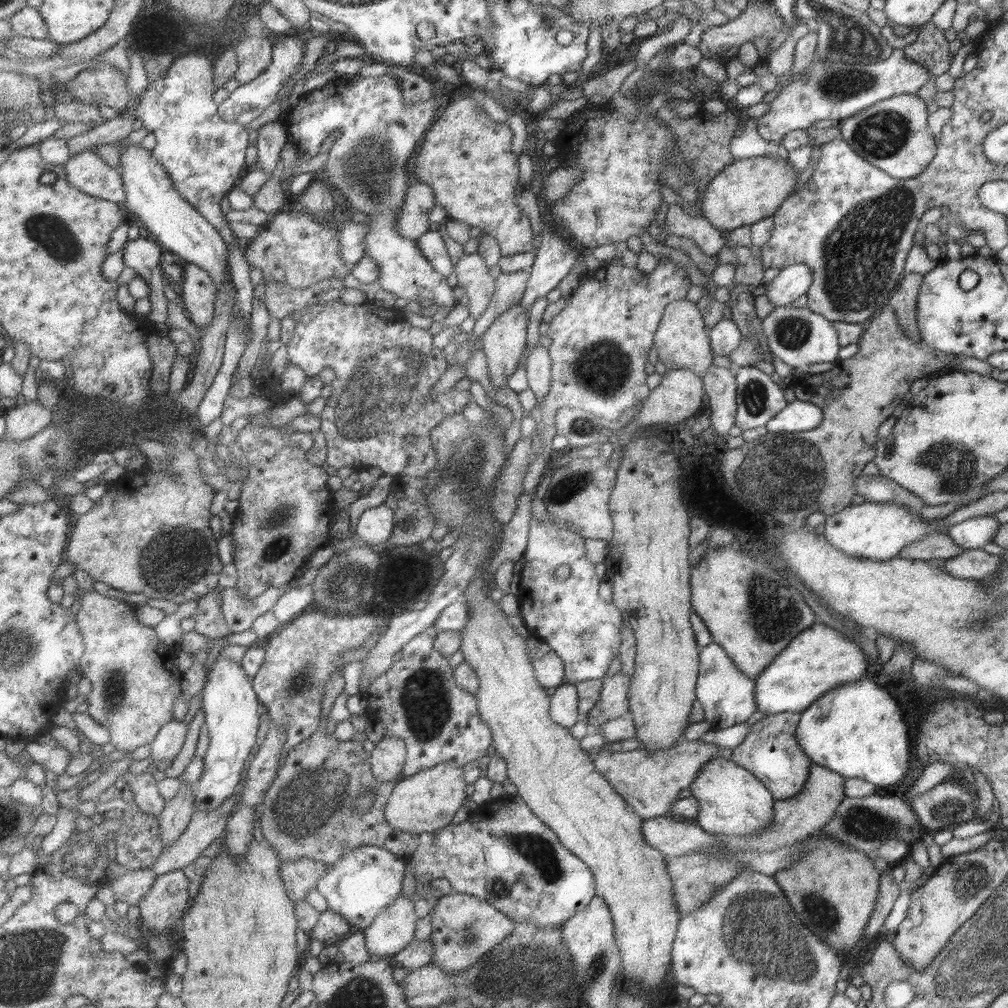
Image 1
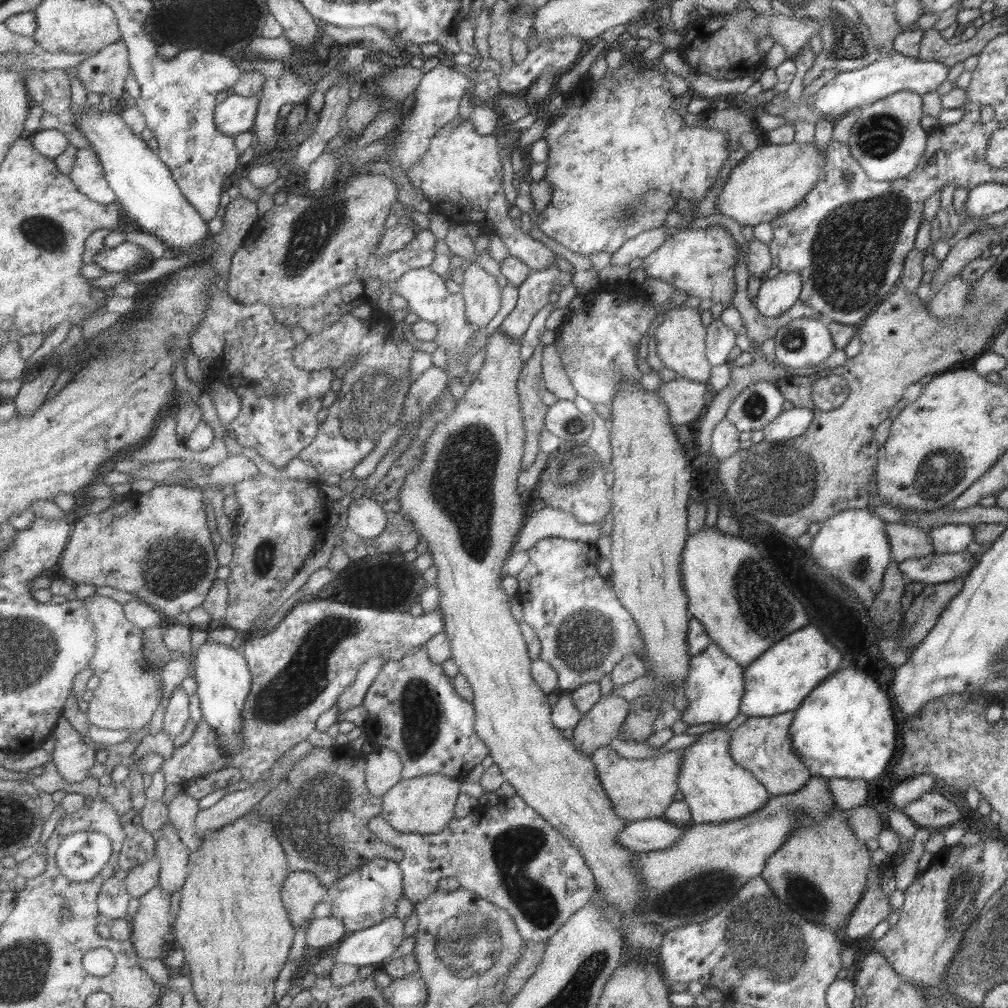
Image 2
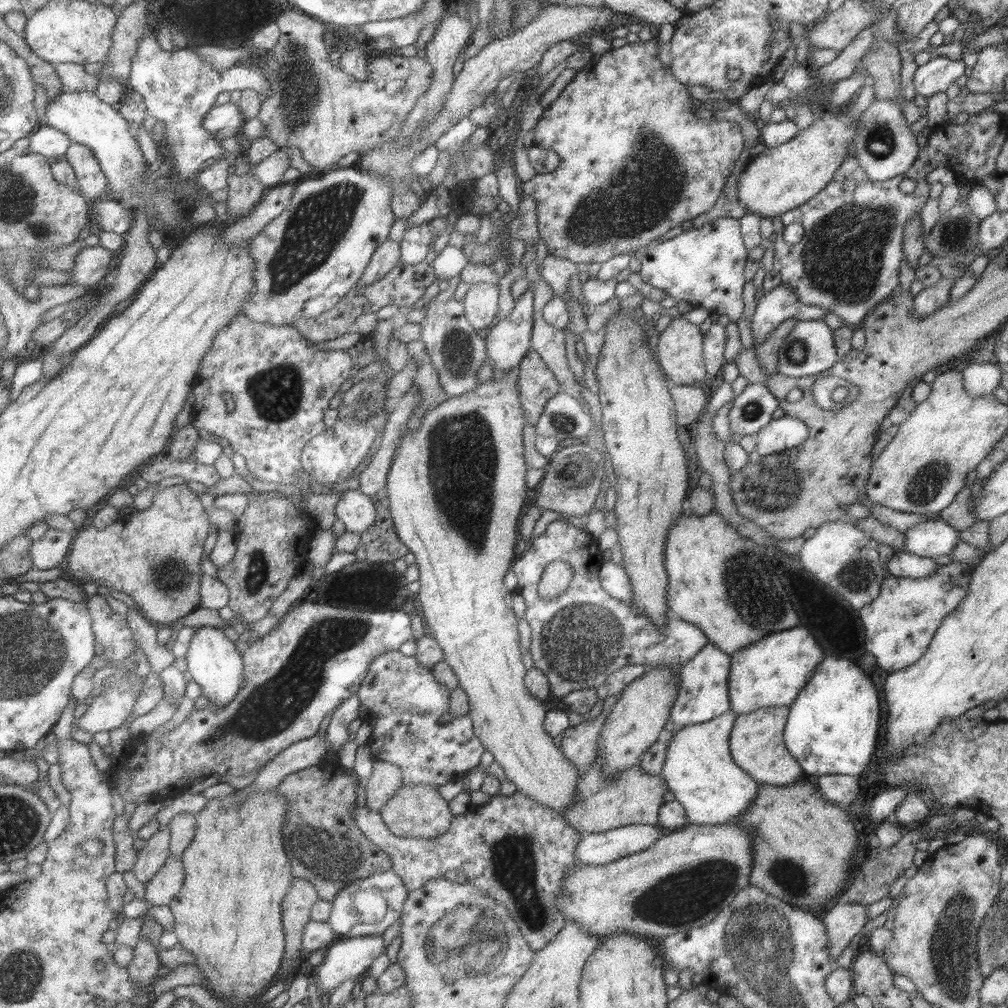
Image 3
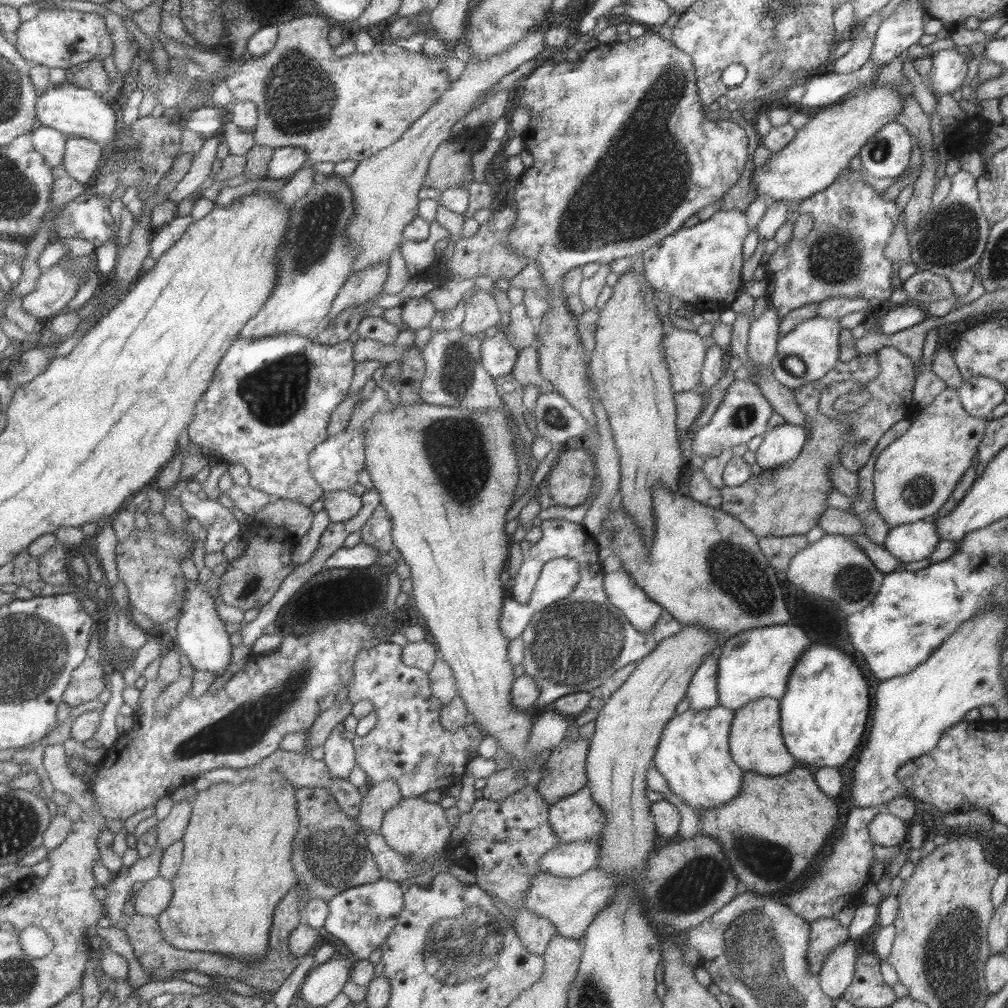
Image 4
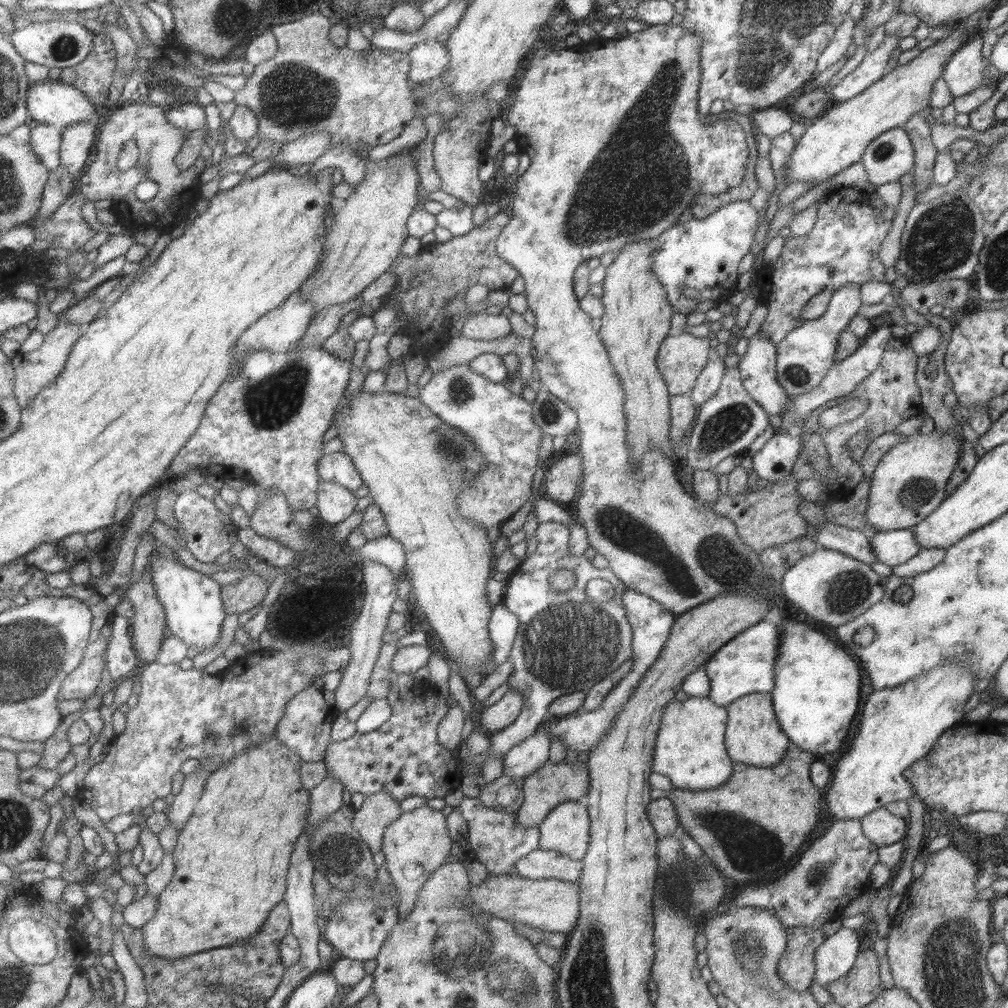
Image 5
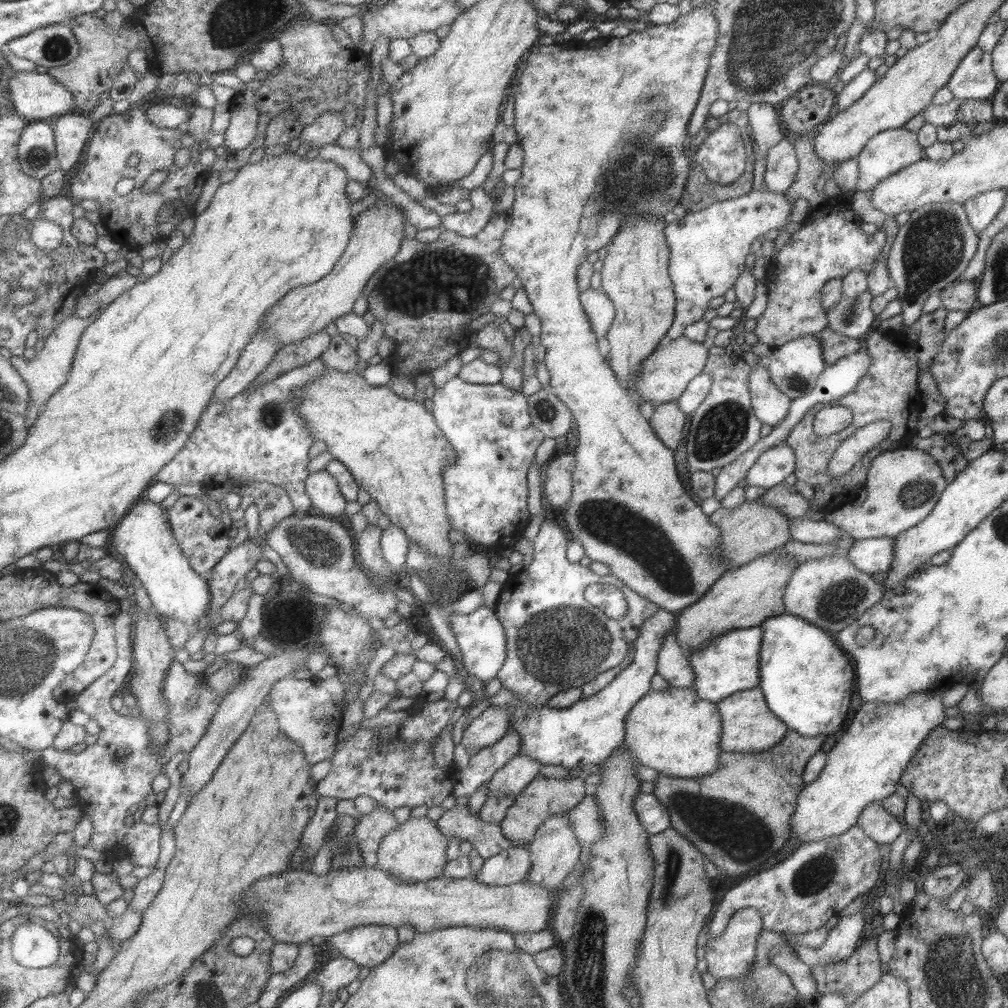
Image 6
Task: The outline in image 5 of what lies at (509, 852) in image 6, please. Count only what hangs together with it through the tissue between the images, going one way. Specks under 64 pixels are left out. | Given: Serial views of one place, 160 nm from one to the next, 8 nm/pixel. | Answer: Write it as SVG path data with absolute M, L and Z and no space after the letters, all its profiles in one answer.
M532 850L527 856L515 860L515 866L508 870L509 875L517 875L531 880L552 878L563 882L575 882L580 877L583 864L556 852Z

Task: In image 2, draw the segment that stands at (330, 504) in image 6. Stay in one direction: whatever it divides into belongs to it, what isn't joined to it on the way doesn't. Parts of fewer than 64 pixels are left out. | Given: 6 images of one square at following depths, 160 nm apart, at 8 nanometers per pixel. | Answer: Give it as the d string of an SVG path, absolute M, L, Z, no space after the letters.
M369 496L353 499L346 509L346 528L360 536L370 539L383 530L386 523L382 508Z

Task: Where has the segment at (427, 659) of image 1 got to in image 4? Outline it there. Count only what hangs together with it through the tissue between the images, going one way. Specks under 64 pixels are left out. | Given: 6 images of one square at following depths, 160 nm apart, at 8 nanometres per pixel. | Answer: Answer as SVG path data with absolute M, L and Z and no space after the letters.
M380 642L371 649L359 651L353 661L347 692L353 703L370 700L377 716L375 727L368 734L350 740L355 764L365 772L370 785L392 780L405 798L460 782L467 761L475 756L484 735L473 722L453 733L443 730L439 723L442 704L431 694L427 673L401 663L397 644Z

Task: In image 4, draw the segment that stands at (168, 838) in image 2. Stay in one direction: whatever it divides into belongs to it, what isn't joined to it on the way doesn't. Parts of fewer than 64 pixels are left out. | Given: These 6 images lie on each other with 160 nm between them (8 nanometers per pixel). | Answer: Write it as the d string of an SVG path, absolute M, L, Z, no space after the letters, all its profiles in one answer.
M159 875L157 878L144 883L136 895L135 914L159 917L171 904L174 895L172 882L173 880L167 880Z

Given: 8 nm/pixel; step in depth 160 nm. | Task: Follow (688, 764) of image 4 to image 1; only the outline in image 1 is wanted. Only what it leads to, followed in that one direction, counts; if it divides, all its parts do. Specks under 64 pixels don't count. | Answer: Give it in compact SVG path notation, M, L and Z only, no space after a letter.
M715 755L708 758L707 762L700 766L699 772L689 784L690 796L695 798L698 809L696 812L697 824L709 834L724 835L754 835L758 833L771 820L773 814L774 798L767 787L753 776L748 770L737 766L731 759Z

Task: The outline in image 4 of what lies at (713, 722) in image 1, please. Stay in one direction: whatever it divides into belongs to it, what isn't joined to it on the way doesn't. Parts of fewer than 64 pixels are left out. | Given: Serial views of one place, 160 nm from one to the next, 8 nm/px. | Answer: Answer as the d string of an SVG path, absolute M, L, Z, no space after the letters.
M717 653L707 655L699 668L695 670L689 681L686 696L689 701L689 710L707 710L718 704L716 691Z

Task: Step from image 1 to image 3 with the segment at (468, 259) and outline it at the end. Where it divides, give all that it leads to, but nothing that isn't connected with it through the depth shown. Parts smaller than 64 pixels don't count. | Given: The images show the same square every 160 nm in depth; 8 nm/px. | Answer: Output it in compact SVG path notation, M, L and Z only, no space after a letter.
M476 282L470 284L462 303L464 317L479 333L483 333L487 326L496 320L497 314L497 284Z

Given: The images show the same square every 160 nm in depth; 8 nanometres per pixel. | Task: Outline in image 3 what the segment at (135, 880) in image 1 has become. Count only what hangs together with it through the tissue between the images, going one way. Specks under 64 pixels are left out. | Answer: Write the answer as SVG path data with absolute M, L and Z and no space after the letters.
M170 824L162 826L144 845L141 845L134 875L137 880L147 884L172 856L170 849L172 828Z

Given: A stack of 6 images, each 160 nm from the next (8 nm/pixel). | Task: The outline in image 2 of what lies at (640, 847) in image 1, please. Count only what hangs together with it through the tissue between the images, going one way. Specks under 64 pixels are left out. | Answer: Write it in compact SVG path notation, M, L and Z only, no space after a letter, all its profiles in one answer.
M496 330L491 336L489 336L487 344L485 345L485 355L478 370L478 375L469 384L468 388L464 392L462 399L456 400L453 410L445 416L445 418L438 422L428 434L426 442L422 444L420 450L420 459L410 468L410 471L405 475L398 492L398 505L399 512L412 524L412 528L418 534L419 540L423 540L427 544L426 552L431 556L432 565L435 566L437 576L435 576L435 589L439 591L439 602L437 602L437 611L441 611L441 621L443 621L442 632L447 635L449 643L451 643L451 658L450 660L455 662L458 667L458 673L462 674L468 685L471 687L473 693L472 705L474 708L474 732L485 743L488 748L488 755L491 756L492 762L495 763L502 774L505 782L508 782L516 791L516 795L521 797L540 817L543 817L545 821L552 824L561 834L564 834L572 845L575 845L587 864L587 868L590 869L594 876L594 882L600 893L605 897L607 902L615 905L618 911L622 914L622 921L624 925L620 931L623 934L623 939L626 944L626 953L629 956L645 955L656 958L658 946L660 945L662 934L659 932L654 924L643 922L638 916L638 904L642 899L642 886L640 886L640 878L638 874L634 872L633 860L637 854L631 852L627 848L623 848L614 836L627 824L626 820L621 820L612 811L612 802L608 800L608 796L603 792L599 779L596 777L596 770L592 760L587 754L583 754L574 748L572 742L569 739L563 737L562 732L555 729L551 725L550 713L551 706L547 701L547 695L543 694L543 691L535 684L535 681L530 675L531 661L527 655L526 644L521 636L521 632L518 628L518 624L513 619L509 608L509 598L505 594L501 587L501 580L503 579L503 572L501 566L503 566L505 560L509 556L510 550L514 546L516 536L522 527L522 523L525 521L525 498L515 491L517 488L520 464L522 454L524 453L524 438L525 427L523 422L523 413L520 409L520 400L518 395L518 389L516 388L517 380L523 366L521 358L519 358L519 340L511 340L508 336L505 336L499 330Z

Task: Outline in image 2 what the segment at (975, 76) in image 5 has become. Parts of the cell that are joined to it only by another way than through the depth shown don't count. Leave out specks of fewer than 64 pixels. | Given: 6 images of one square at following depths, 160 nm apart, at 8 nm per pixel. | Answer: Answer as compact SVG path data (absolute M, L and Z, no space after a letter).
M890 52L881 55L879 59L863 68L841 71L825 86L814 92L812 103L815 110L821 112L823 116L835 117L858 111L899 90L911 91L923 97L923 94L935 91L945 80L948 68L946 64L937 61L924 61L917 57L911 58L898 52Z

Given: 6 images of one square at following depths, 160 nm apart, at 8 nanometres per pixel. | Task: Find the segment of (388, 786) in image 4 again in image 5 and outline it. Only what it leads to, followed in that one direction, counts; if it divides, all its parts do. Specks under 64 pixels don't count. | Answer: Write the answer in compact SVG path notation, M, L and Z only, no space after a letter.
M378 792L366 796L362 805L355 810L352 827L359 838L373 852L379 852L385 827L395 822L401 810L390 794Z

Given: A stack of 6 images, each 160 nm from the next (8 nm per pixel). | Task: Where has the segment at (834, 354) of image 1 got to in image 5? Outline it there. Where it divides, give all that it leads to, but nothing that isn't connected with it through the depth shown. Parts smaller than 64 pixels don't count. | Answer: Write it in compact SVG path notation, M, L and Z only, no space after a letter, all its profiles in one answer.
M860 284L843 285L832 292L825 312L819 318L806 320L801 326L794 328L776 348L776 380L788 397L805 394L817 386L827 370L834 363L833 353L836 351L836 338L846 328L848 322L861 306Z

